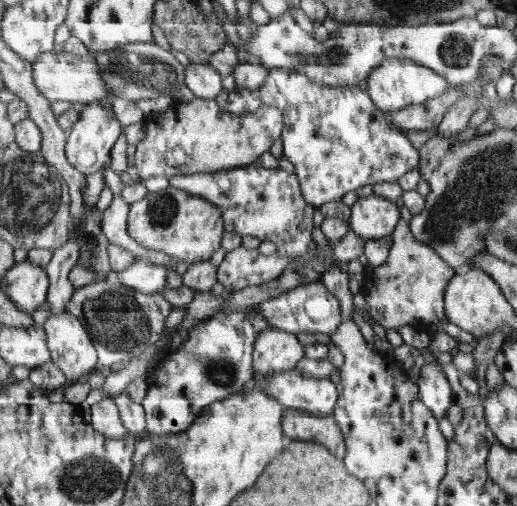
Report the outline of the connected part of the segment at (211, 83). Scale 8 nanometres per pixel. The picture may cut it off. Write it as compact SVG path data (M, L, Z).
M209 64L186 65L187 88L203 99L217 99L223 94L223 76Z

